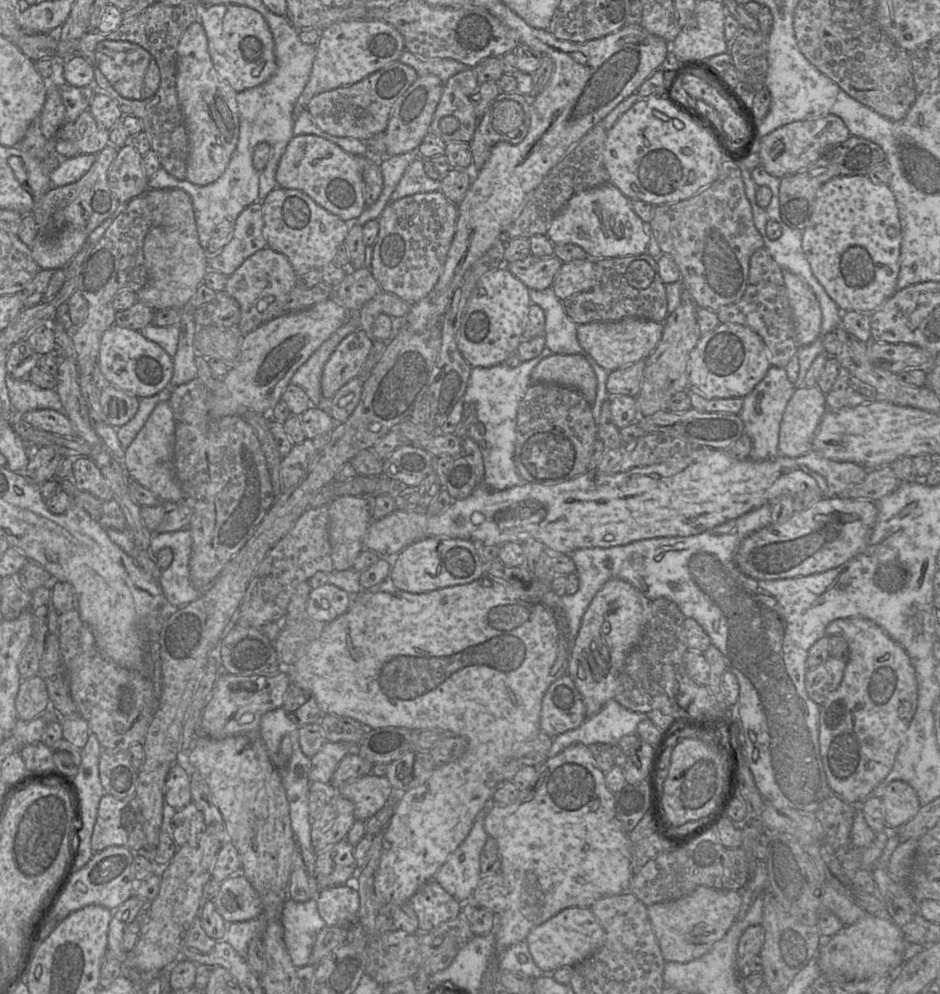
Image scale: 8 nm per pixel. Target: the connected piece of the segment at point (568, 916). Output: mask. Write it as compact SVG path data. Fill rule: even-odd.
M569 907L533 928L525 941L535 965L544 972L555 972L596 953L604 943L604 930L589 908Z

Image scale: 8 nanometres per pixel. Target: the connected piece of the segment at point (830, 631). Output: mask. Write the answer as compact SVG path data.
M851 617L843 619L835 619L830 622L825 633L828 636L840 635L848 643L848 657L844 674L839 686L830 693L827 699L820 705L819 716L819 748L826 774L829 788L833 794L838 795L844 801L851 805L860 805L867 797L870 796L872 790L890 773L900 745L905 737L905 733L916 712L918 701L918 685L914 667L910 661L906 651L895 641L893 641L877 624L869 619L861 617Z

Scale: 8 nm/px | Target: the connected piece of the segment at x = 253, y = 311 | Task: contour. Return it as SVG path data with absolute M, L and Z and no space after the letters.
M266 246L248 257L228 277L224 289L240 306L241 334L245 336L271 319L287 314L286 300L293 287L296 287L296 272L284 254Z

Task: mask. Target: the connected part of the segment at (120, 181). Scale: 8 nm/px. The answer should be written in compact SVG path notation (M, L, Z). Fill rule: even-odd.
M129 141L118 150L109 168L109 187L120 203L128 203L149 189L148 181L143 167L143 155Z

